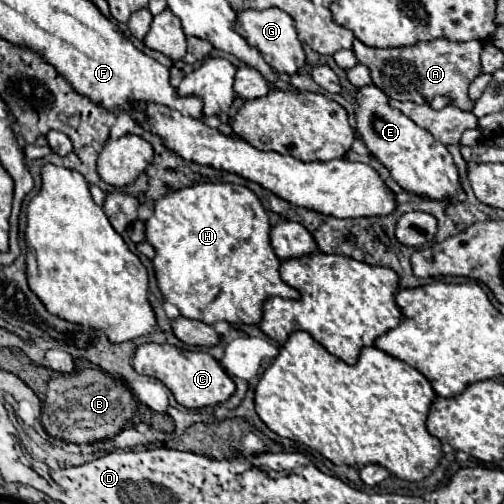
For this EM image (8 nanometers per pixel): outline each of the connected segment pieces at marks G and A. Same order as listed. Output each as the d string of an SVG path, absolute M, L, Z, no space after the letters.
M268 8L268 10L244 10L236 12L238 14L238 32L252 44L256 46L262 54L264 60L276 68L280 74L296 74L306 66L306 52L302 42L298 40L294 20L290 14L282 12L280 8Z
M354 40L354 54L360 64L370 68L374 84L388 94L388 98L410 100L416 104L430 102L436 96L448 96L450 104L460 110L472 110L474 102L468 98L470 82L480 74L480 54L482 44L478 40L470 42L450 42L432 40L418 42L410 48L370 48L360 40Z

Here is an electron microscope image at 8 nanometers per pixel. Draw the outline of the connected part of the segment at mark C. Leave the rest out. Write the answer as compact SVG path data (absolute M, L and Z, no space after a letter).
M142 344L132 358L132 366L138 374L146 374L150 378L158 378L160 382L164 382L174 394L176 402L186 408L202 408L202 406L214 406L226 402L236 390L236 384L220 366L220 362L202 350L186 350L168 344L164 346Z

